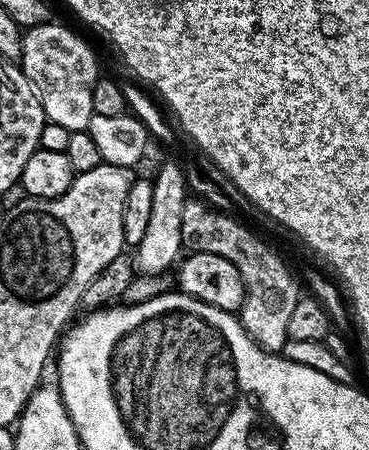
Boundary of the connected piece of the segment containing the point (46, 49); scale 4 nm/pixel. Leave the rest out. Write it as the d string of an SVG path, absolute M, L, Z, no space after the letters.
M57 21L41 23L35 27L25 28L22 37L22 57L20 66L24 77L34 86L40 105L44 109L47 120L56 125L62 125L64 129L72 131L85 131L90 126L90 117L94 114L92 109L92 89L94 83L100 77L98 71L98 59L94 51L74 31L61 27Z

